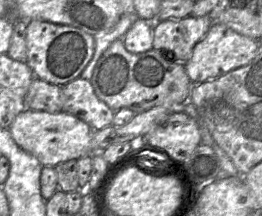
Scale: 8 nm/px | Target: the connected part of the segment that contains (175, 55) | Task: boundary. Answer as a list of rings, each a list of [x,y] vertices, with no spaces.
[[[203,16],[149,22],[152,24],[153,49],[165,59],[184,66],[196,43],[212,25],[212,20]]]

